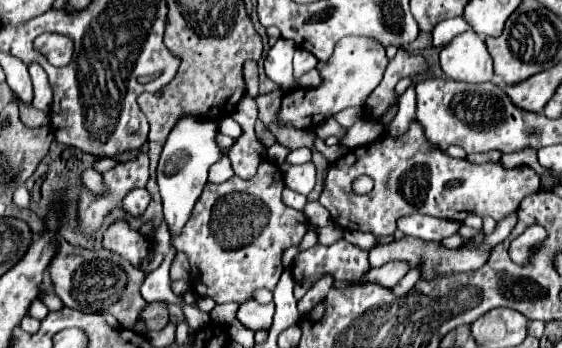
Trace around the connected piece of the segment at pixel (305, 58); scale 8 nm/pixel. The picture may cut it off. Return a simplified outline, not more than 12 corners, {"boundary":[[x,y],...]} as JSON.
{"boundary":[[307,50],[295,52],[295,86],[299,76],[315,68],[317,58]]}

